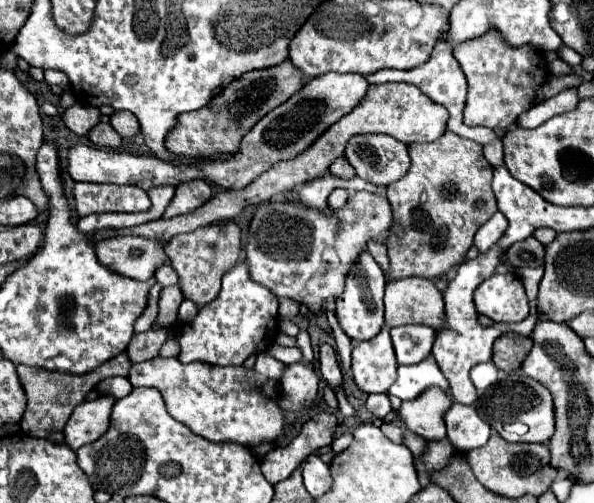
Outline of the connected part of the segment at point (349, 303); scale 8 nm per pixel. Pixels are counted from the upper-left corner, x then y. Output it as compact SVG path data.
M363 251L361 259L353 263L353 271L349 271L349 279L345 279L345 291L335 299L335 315L347 337L353 341L373 339L383 327L383 289L385 277L381 267L377 267L375 259Z

